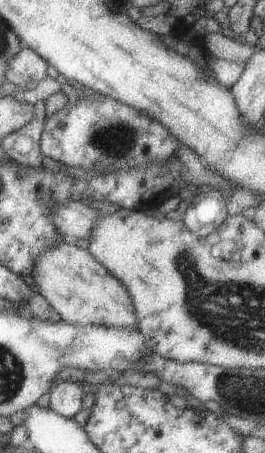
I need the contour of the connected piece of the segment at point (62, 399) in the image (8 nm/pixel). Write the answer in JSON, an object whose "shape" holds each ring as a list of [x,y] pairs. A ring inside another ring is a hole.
{"shape":[[[66,381],[58,383],[56,387],[52,387],[52,391],[48,395],[50,395],[48,409],[54,411],[60,417],[66,417],[66,419],[76,417],[76,413],[82,407],[82,399],[84,399],[80,385],[66,383]]]}

